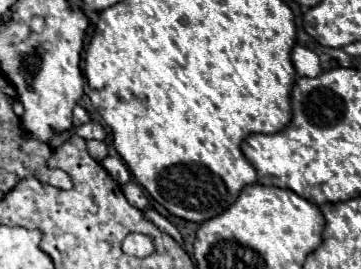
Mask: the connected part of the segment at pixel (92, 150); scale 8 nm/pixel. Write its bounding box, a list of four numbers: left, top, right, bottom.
[87,141,107,161]

